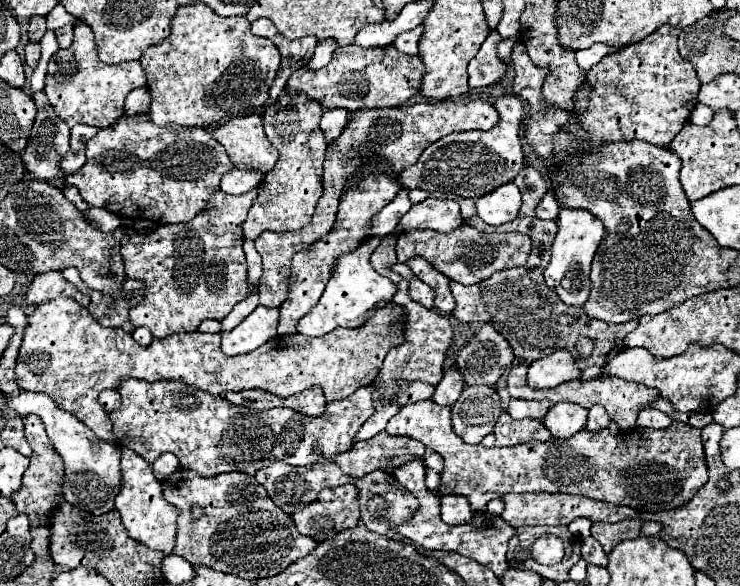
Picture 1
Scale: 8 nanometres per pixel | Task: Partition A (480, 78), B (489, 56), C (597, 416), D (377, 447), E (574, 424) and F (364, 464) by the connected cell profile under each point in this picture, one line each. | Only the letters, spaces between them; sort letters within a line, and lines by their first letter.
A B
C
D F
E

